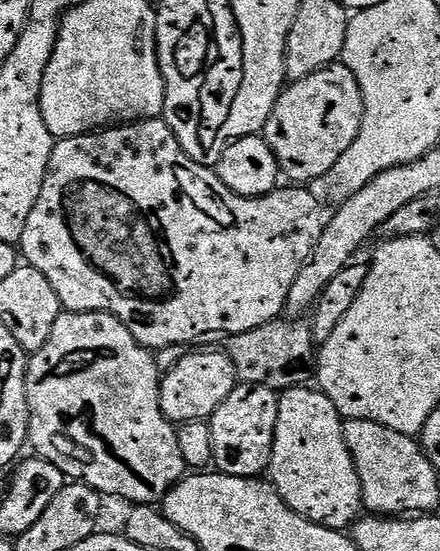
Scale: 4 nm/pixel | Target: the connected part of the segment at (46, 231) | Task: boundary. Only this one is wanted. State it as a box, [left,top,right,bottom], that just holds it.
[18,117,325,353]

